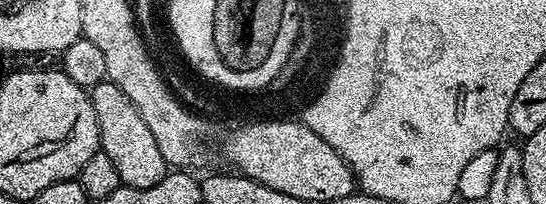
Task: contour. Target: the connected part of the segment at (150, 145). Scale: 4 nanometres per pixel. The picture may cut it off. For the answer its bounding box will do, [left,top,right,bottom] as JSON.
[88,78,167,188]

